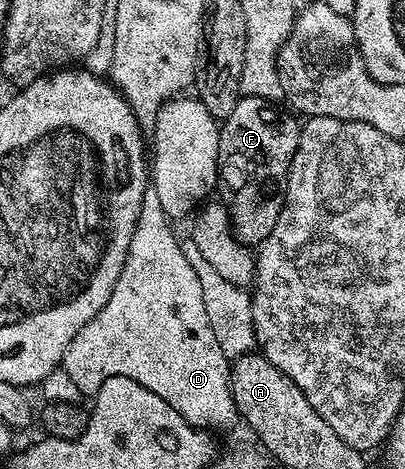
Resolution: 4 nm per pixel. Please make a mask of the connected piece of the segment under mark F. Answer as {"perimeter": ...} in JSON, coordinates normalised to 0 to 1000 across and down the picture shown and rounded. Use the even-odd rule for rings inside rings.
{"perimeter":[[[590,205],[583,228],[573,228],[573,245],[563,245],[543,267],[538,277],[538,392],[533,397],[536,418],[543,422],[558,448],[568,454],[568,482],[578,486],[578,497],[590,514],[600,514],[607,522],[635,527],[647,520],[652,510],[662,510],[662,501],[672,501],[672,484],[681,484],[681,467],[691,467],[691,450],[696,435],[706,422],[706,384],[711,382],[711,365],[721,339],[731,330],[731,313],[736,311],[736,286],[741,281],[741,258],[723,239],[704,241],[694,222],[654,215],[649,207],[610,207]]]}

